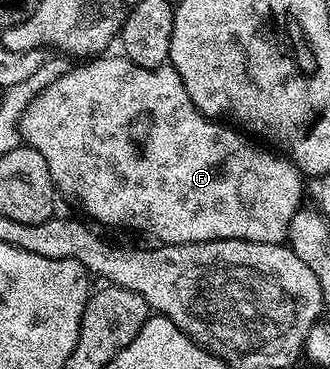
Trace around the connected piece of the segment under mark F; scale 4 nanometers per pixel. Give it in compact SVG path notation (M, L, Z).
M97 56L86 66L74 65L55 84L47 84L21 117L22 143L35 148L47 160L49 171L53 177L53 185L58 195L69 198L78 198L81 206L97 222L146 222L151 233L157 237L156 241L161 244L178 246L188 242L206 242L207 240L219 240L220 238L238 238L239 240L251 240L252 242L280 242L284 243L289 236L289 225L297 211L302 209L305 198L306 175L301 173L300 168L290 162L280 153L272 154L269 150L260 150L252 137L246 136L240 129L226 124L221 120L209 118L187 96L187 88L183 88L183 80L179 72L175 72L172 66L166 64L155 68L143 68L135 64L130 58L118 56L118 58L105 58L109 56Z

